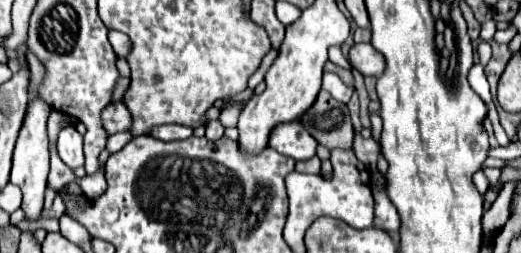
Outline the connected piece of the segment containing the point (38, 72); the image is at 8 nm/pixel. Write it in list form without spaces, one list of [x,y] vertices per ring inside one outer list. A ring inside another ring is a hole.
[[[26,49],[26,59],[28,59],[28,71],[30,71],[30,87],[28,89],[30,89],[30,101],[32,101],[32,99],[38,99],[38,87],[44,81],[44,65],[28,49]]]

